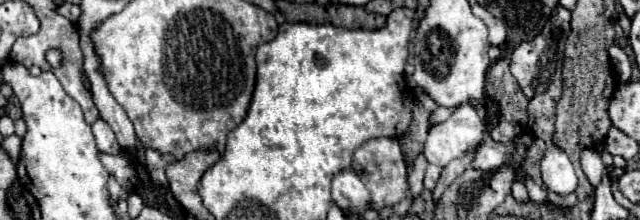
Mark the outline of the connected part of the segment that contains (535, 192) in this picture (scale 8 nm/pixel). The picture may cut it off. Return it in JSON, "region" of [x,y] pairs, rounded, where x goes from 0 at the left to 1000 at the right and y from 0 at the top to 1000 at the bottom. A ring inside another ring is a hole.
{"region":[[[817,818],[817,836],[820,836],[823,873],[827,873],[827,900],[830,900],[830,918],[842,927],[842,918],[848,918],[848,909],[855,900],[855,873],[852,873],[852,855],[848,855],[848,845],[842,845],[842,836],[836,836],[836,818]]]}

